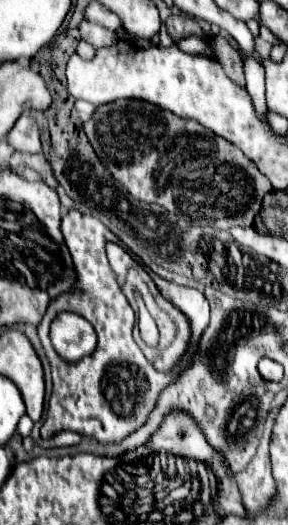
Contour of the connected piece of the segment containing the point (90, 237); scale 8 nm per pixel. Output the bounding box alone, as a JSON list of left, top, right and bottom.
[37,209,202,445]

